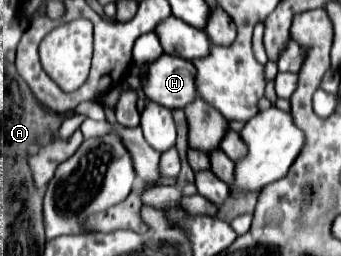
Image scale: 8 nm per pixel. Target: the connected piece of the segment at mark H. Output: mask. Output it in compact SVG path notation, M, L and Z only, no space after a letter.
M162 55L152 61L146 69L146 81L140 79L136 67L126 75L126 81L134 89L144 89L148 99L168 109L184 109L198 99L196 91L196 67L192 61L180 59L176 55Z

